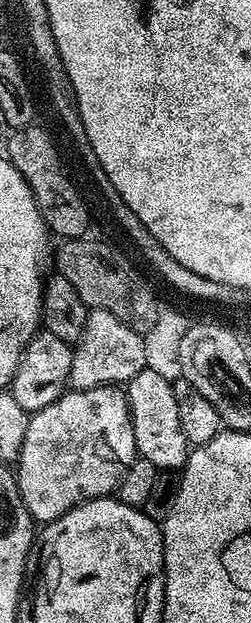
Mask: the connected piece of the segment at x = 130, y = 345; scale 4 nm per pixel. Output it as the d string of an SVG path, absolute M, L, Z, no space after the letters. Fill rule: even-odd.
M89 310L86 328L72 351L72 368L68 377L71 389L89 390L99 386L120 386L128 383L149 365L144 341L145 335L122 324L122 320L114 316L114 312Z

